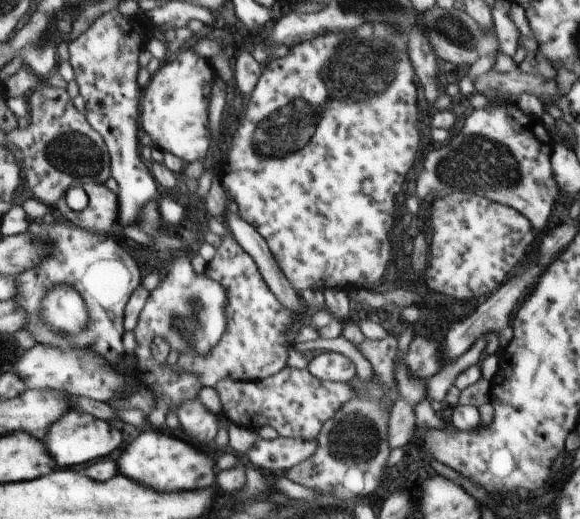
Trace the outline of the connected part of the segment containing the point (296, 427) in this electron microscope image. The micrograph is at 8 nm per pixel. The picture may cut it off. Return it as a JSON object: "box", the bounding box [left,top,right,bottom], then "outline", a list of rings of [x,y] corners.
{"box":[215,366,355,441],"outline":[[[288,366],[263,381],[221,380],[215,384],[215,391],[221,399],[221,415],[231,424],[256,430],[271,426],[279,436],[315,441],[319,439],[324,425],[336,415],[355,395],[348,383],[325,381],[315,377],[308,368],[297,369]]]}

